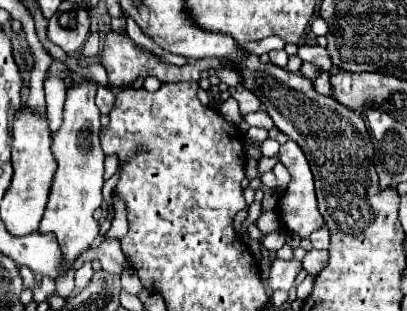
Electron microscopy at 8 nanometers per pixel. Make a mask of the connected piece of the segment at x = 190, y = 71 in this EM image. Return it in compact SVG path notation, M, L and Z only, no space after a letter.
M109 31L105 35L105 49L103 49L103 59L101 59L103 67L107 69L107 75L111 77L113 85L117 87L127 87L127 85L133 85L139 77L157 77L163 83L178 83L185 81L199 81L199 71L205 71L209 67L219 67L221 61L219 59L187 59L187 63L183 67L177 67L177 65L169 65L161 59L157 59L155 55L147 53L147 51L141 51L131 39L127 33L115 33L115 31Z

